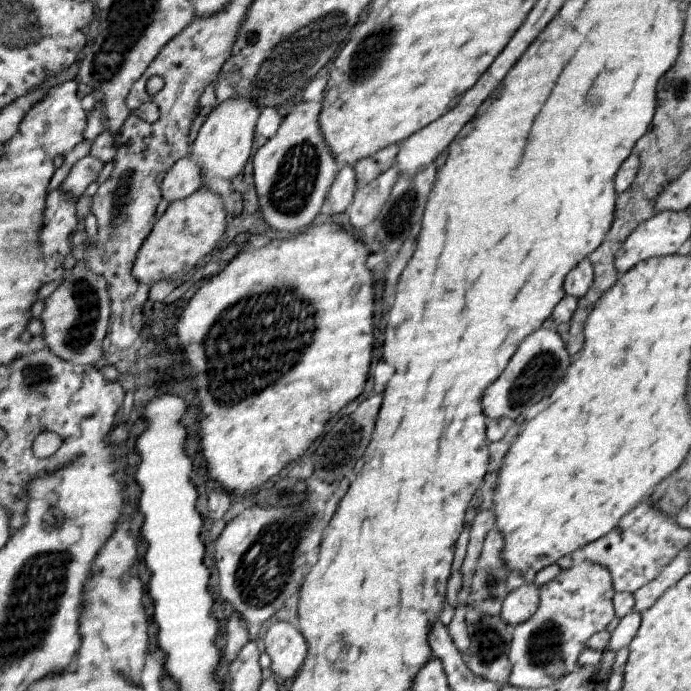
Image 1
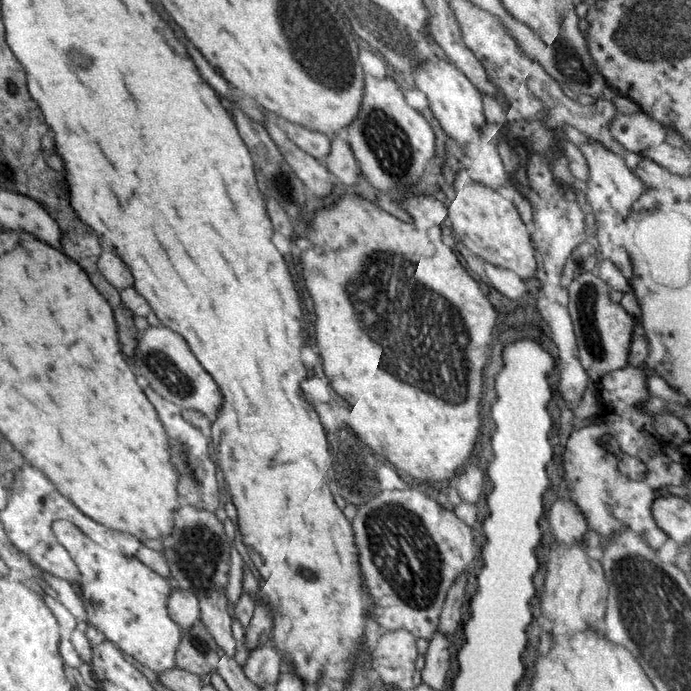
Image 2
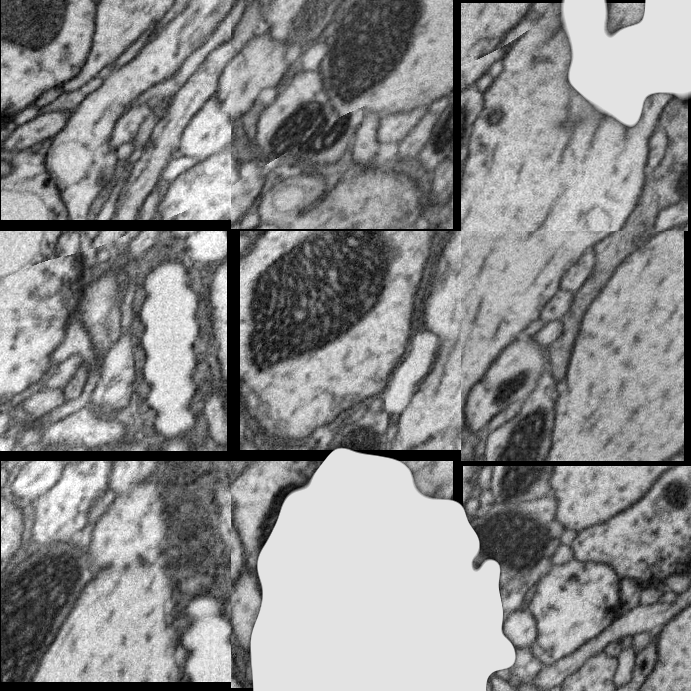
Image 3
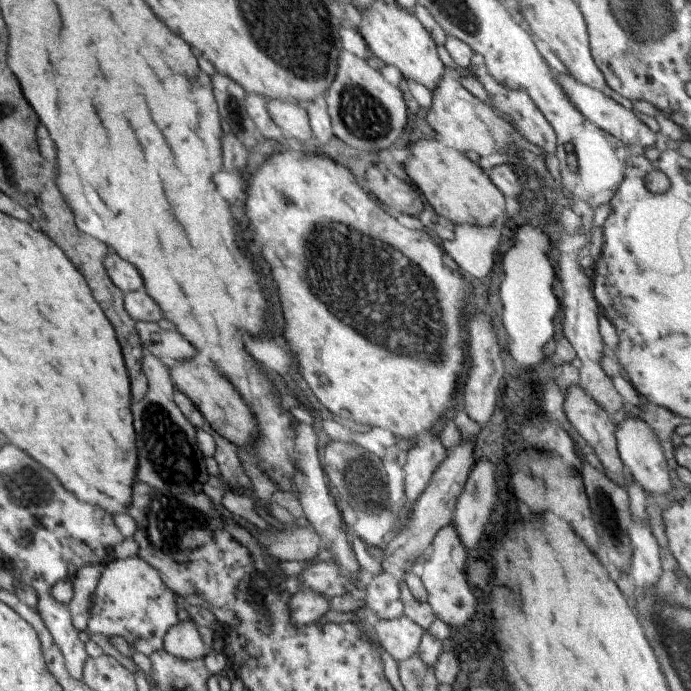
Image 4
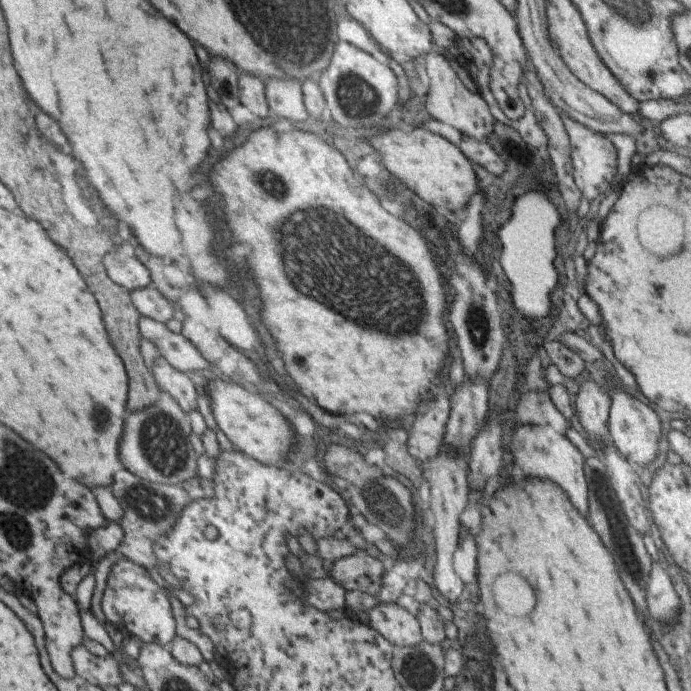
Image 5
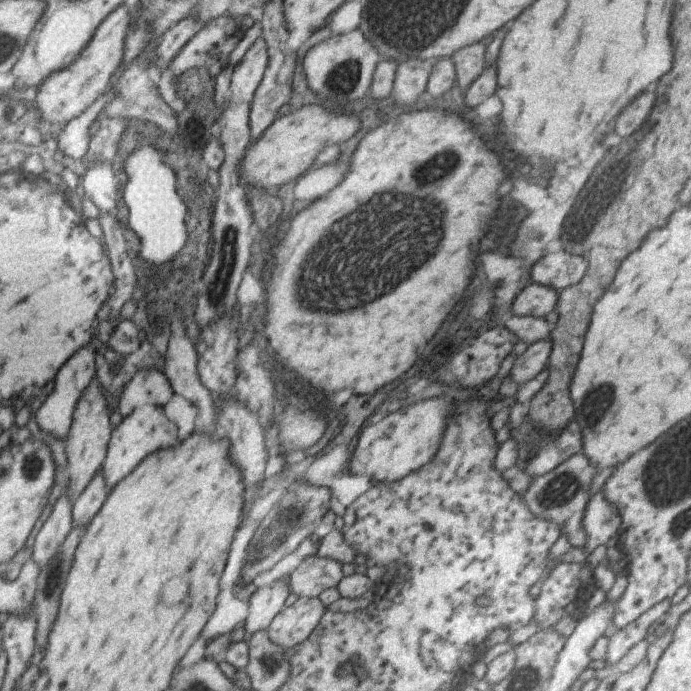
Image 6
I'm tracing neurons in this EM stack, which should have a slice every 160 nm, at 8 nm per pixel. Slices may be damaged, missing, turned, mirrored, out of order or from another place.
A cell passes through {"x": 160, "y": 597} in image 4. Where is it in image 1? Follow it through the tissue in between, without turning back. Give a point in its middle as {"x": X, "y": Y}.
{"x": 573, "y": 606}

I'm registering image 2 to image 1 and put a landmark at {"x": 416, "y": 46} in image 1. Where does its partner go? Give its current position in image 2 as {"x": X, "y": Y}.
{"x": 278, "y": 38}

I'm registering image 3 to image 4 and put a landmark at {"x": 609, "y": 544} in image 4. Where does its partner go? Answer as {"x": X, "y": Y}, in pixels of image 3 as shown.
{"x": 93, "y": 529}

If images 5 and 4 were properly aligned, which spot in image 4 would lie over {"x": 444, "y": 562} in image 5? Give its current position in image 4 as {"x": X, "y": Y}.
{"x": 444, "y": 562}

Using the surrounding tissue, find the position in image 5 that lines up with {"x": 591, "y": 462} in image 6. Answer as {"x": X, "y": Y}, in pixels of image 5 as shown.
{"x": 99, "y": 462}

